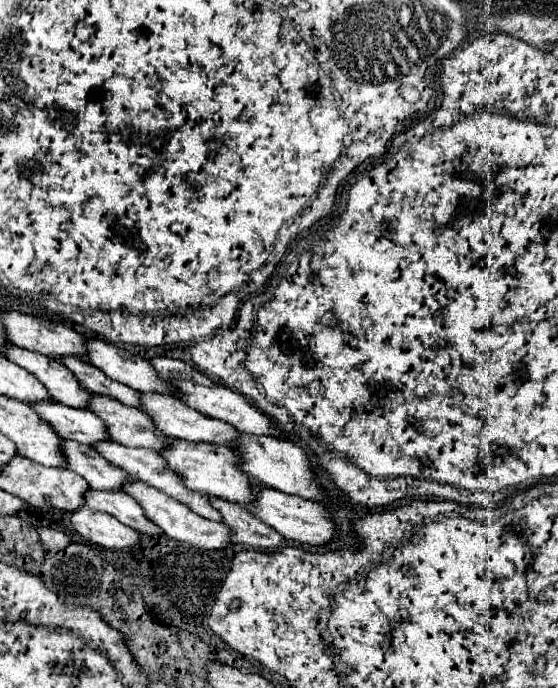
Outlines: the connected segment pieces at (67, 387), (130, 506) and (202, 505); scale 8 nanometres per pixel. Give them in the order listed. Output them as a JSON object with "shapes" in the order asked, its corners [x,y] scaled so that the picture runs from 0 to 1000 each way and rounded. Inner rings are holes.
{"shapes":[[[[25,501],[11,504],[11,519],[22,528],[65,545],[65,551],[90,568],[90,574],[100,583],[122,592],[136,592],[136,594],[158,594],[161,571],[140,557],[129,539],[118,536],[108,525],[79,519],[79,516],[65,516],[57,510],[47,510]]],[[[161,711],[154,717],[154,737],[172,740],[172,743],[186,743],[201,751],[208,751],[215,760],[244,769],[254,778],[265,781],[290,781],[290,769],[283,763],[276,763],[262,746],[254,746],[254,737],[247,734],[247,728],[240,722],[233,722],[229,717],[219,714],[168,714]]],[[[190,641],[190,644],[172,644],[172,647],[168,647],[168,653],[172,653],[176,658],[183,658],[183,664],[186,664],[186,667],[194,667],[197,673],[204,673],[204,676],[219,679],[222,685],[233,685],[233,690],[237,690],[240,696],[247,696],[247,699],[254,699],[254,702],[265,702],[265,705],[280,708],[283,714],[290,714],[290,717],[297,717],[297,719],[312,722],[315,728],[323,728],[323,731],[337,734],[337,737],[341,737],[348,746],[355,746],[358,751],[376,754],[376,757],[391,757],[391,760],[398,757],[394,743],[380,737],[376,725],[373,725],[369,719],[358,719],[358,717],[344,714],[344,711],[333,711],[333,708],[330,708],[330,696],[326,696],[323,690],[315,690],[312,685],[305,685],[305,682],[297,679],[297,670],[294,670],[280,656],[222,650],[222,647],[215,647],[215,644],[208,644],[208,641],[204,641],[204,644],[194,644],[194,641]]]]}

